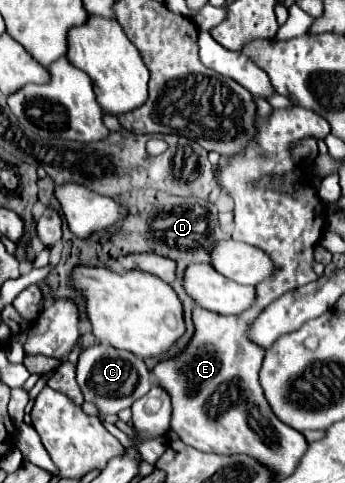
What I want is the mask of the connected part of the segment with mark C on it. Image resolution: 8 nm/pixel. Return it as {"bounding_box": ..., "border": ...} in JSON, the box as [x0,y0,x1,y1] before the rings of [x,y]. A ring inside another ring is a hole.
{"bounding_box":[77,344,151,422],"border":[[[93,344],[79,354],[77,384],[83,392],[83,398],[97,406],[99,420],[103,422],[105,416],[117,414],[119,410],[129,408],[137,398],[141,398],[149,392],[151,372],[147,370],[145,362],[139,360],[131,352],[117,350],[117,348],[107,346],[107,344]]]}

